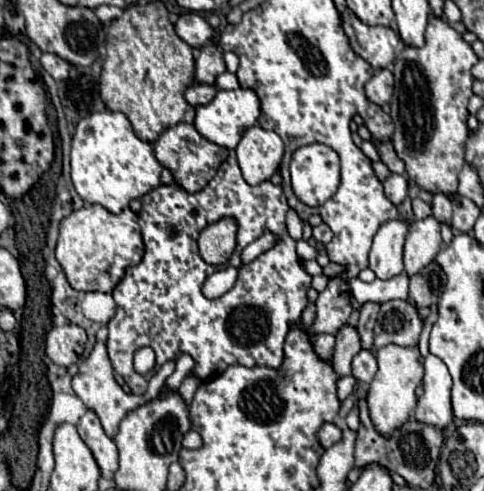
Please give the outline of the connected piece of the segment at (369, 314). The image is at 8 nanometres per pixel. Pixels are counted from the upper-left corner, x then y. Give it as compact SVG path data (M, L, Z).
M366 302L360 310L358 332L360 332L360 338L362 338L362 348L372 348L372 328L374 328L378 310L380 310L378 302Z

